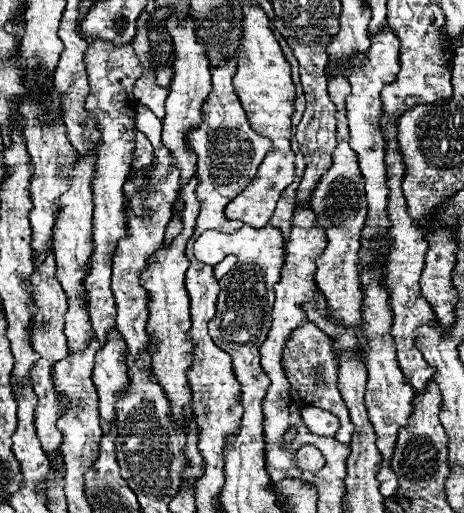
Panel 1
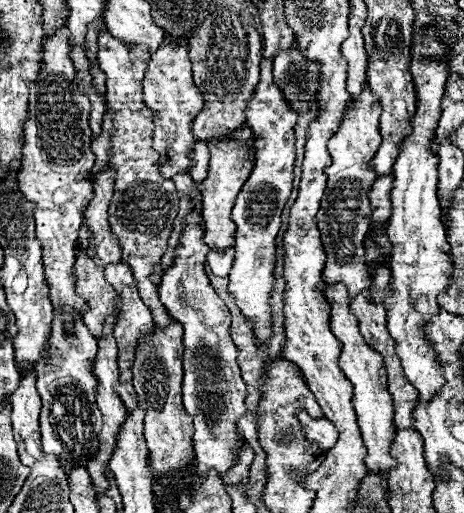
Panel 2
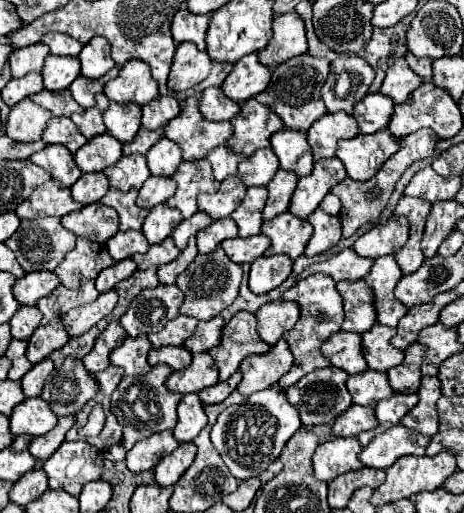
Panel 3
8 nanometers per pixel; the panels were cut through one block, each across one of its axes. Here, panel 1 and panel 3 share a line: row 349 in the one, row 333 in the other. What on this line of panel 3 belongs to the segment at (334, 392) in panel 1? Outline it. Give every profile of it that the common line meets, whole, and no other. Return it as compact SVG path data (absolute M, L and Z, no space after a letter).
M312 274L304 280L298 280L290 290L284 292L284 300L294 300L300 304L300 320L294 326L294 330L286 332L286 342L290 344L290 350L294 354L294 366L290 368L288 374L280 378L280 386L288 388L294 382L298 382L304 374L316 370L316 368L326 368L330 362L322 356L320 346L328 340L330 334L340 330L340 324L344 320L344 310L342 310L342 298L340 292L336 290L336 282L324 274Z

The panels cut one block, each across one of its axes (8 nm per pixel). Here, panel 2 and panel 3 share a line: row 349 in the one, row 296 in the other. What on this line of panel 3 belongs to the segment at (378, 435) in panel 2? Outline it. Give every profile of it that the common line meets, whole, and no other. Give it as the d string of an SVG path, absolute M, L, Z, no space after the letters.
M356 280L356 282L338 282L338 292L344 298L344 322L342 322L342 330L350 330L350 332L358 332L364 334L368 332L374 322L374 306L372 306L372 290L368 288L368 284L364 280Z

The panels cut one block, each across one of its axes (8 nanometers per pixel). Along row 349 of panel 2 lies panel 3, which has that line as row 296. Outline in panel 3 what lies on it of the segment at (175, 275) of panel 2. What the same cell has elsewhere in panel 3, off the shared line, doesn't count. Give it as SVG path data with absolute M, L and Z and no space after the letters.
M220 246L216 248L214 254L208 254L208 256L198 254L194 258L194 262L176 280L176 286L184 292L184 302L180 306L180 314L186 314L186 316L192 316L198 320L210 320L210 318L218 316L238 296L240 278L242 278L242 268L238 264L234 264L232 260L228 260L228 256L224 254L224 250Z

